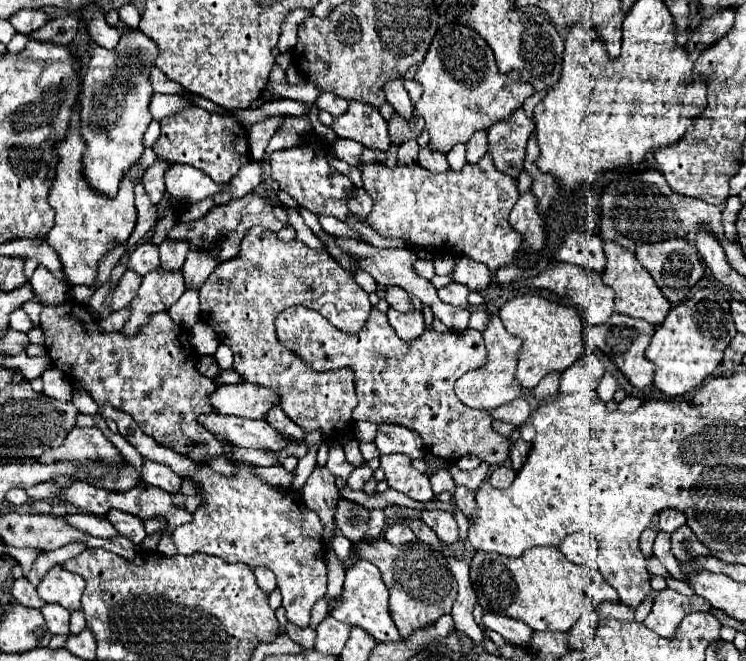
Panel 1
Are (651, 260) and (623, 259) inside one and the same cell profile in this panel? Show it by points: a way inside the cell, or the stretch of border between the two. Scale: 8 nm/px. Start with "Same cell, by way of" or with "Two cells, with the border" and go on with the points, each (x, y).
Two cells, with the border (635, 251), (641, 265), (652, 274), (662, 294), (673, 305)

